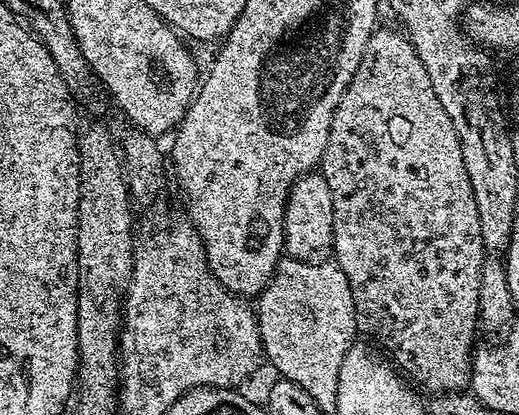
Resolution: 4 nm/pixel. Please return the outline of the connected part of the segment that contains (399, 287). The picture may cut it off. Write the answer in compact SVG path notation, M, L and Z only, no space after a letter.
M377 27L370 35L370 43L366 43L362 63L358 63L354 79L350 79L330 123L330 139L326 139L326 151L318 166L318 171L330 186L330 196L334 203L334 235L330 253L336 265L342 267L346 283L350 283L350 295L354 295L356 308L357 330L363 336L365 333L366 336L373 337L368 339L375 342L391 358L395 368L411 378L421 390L429 389L429 394L432 395L458 393L467 390L472 379L472 340L476 337L480 319L478 287L480 272L486 260L486 250L478 227L478 203L474 203L470 175L466 175L466 162L462 159L462 143L458 143L458 131L454 131L450 115L446 115L442 103L438 103L438 95L434 95L434 83L430 83L430 75L426 75L422 59L418 59L407 36L399 28L396 29Z

